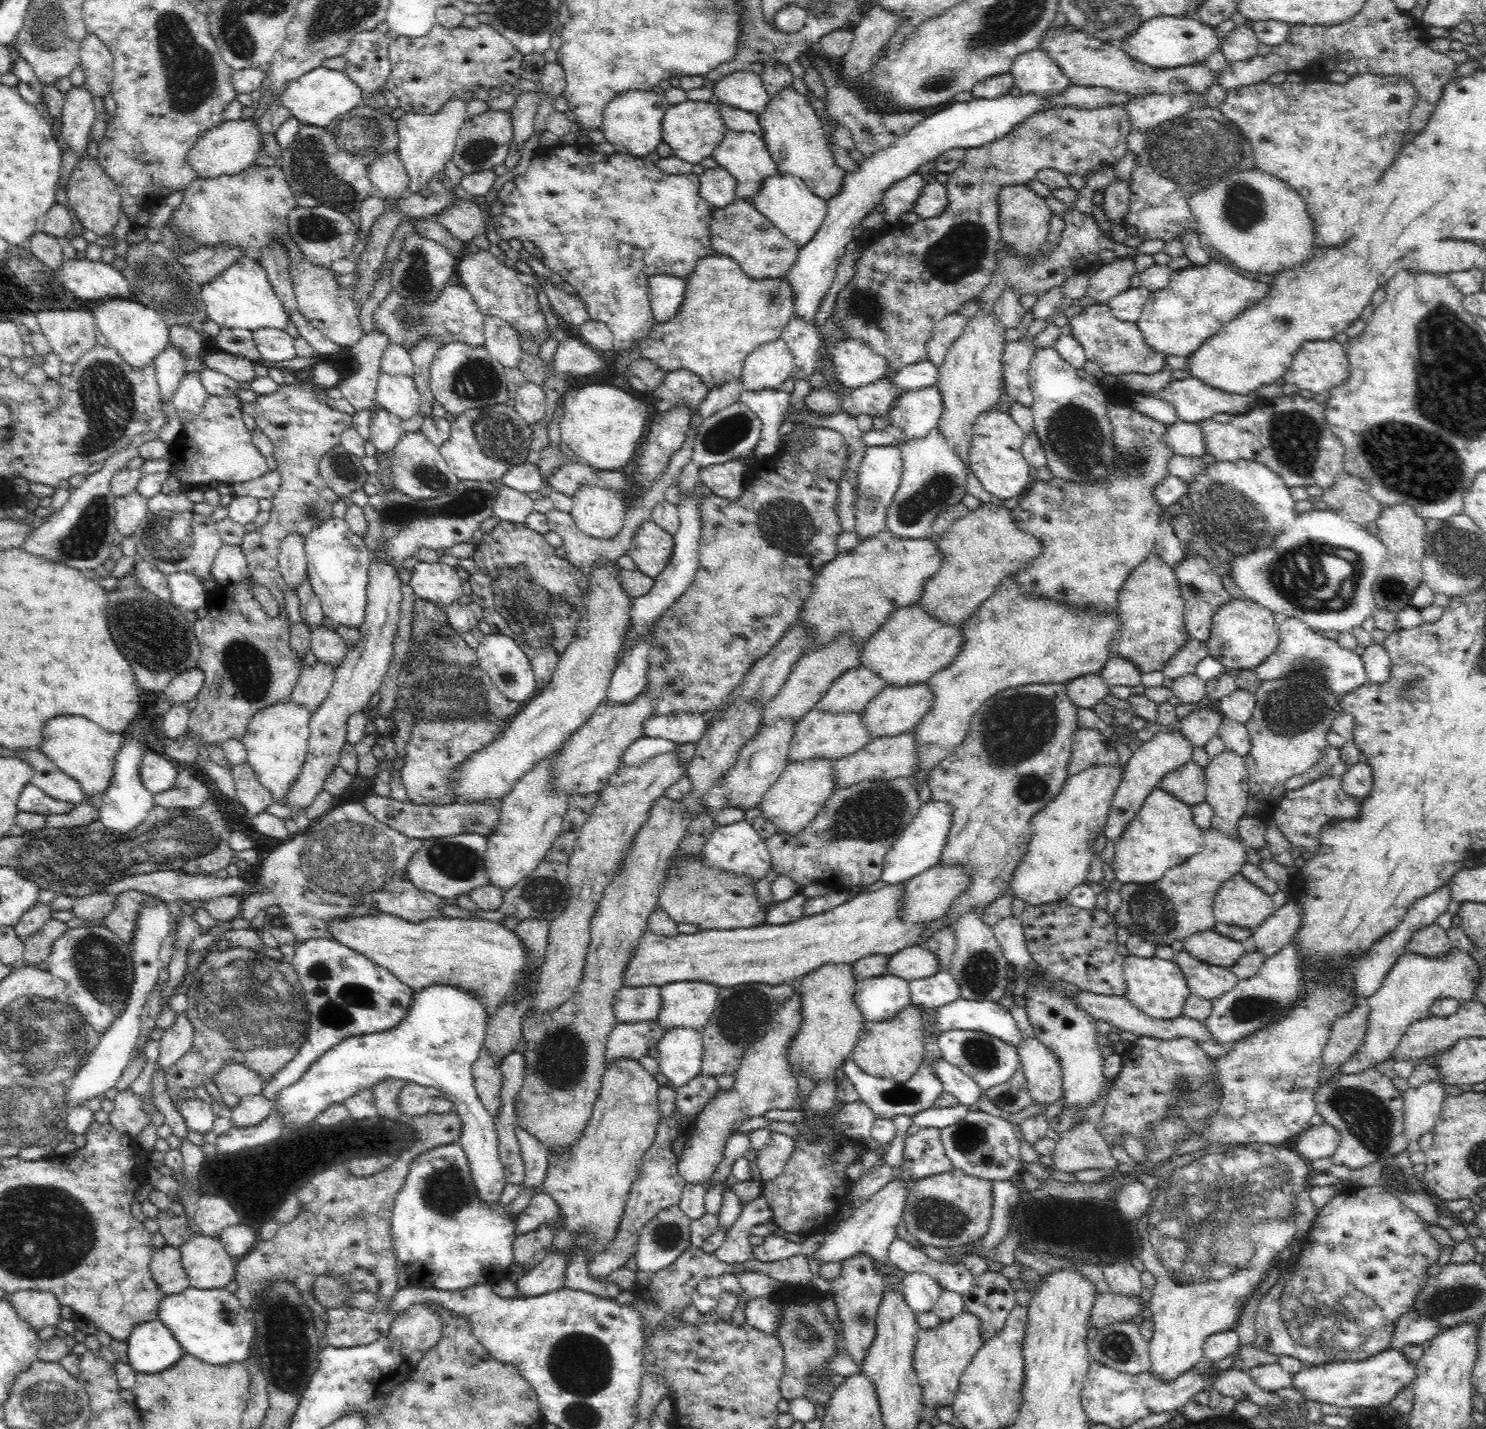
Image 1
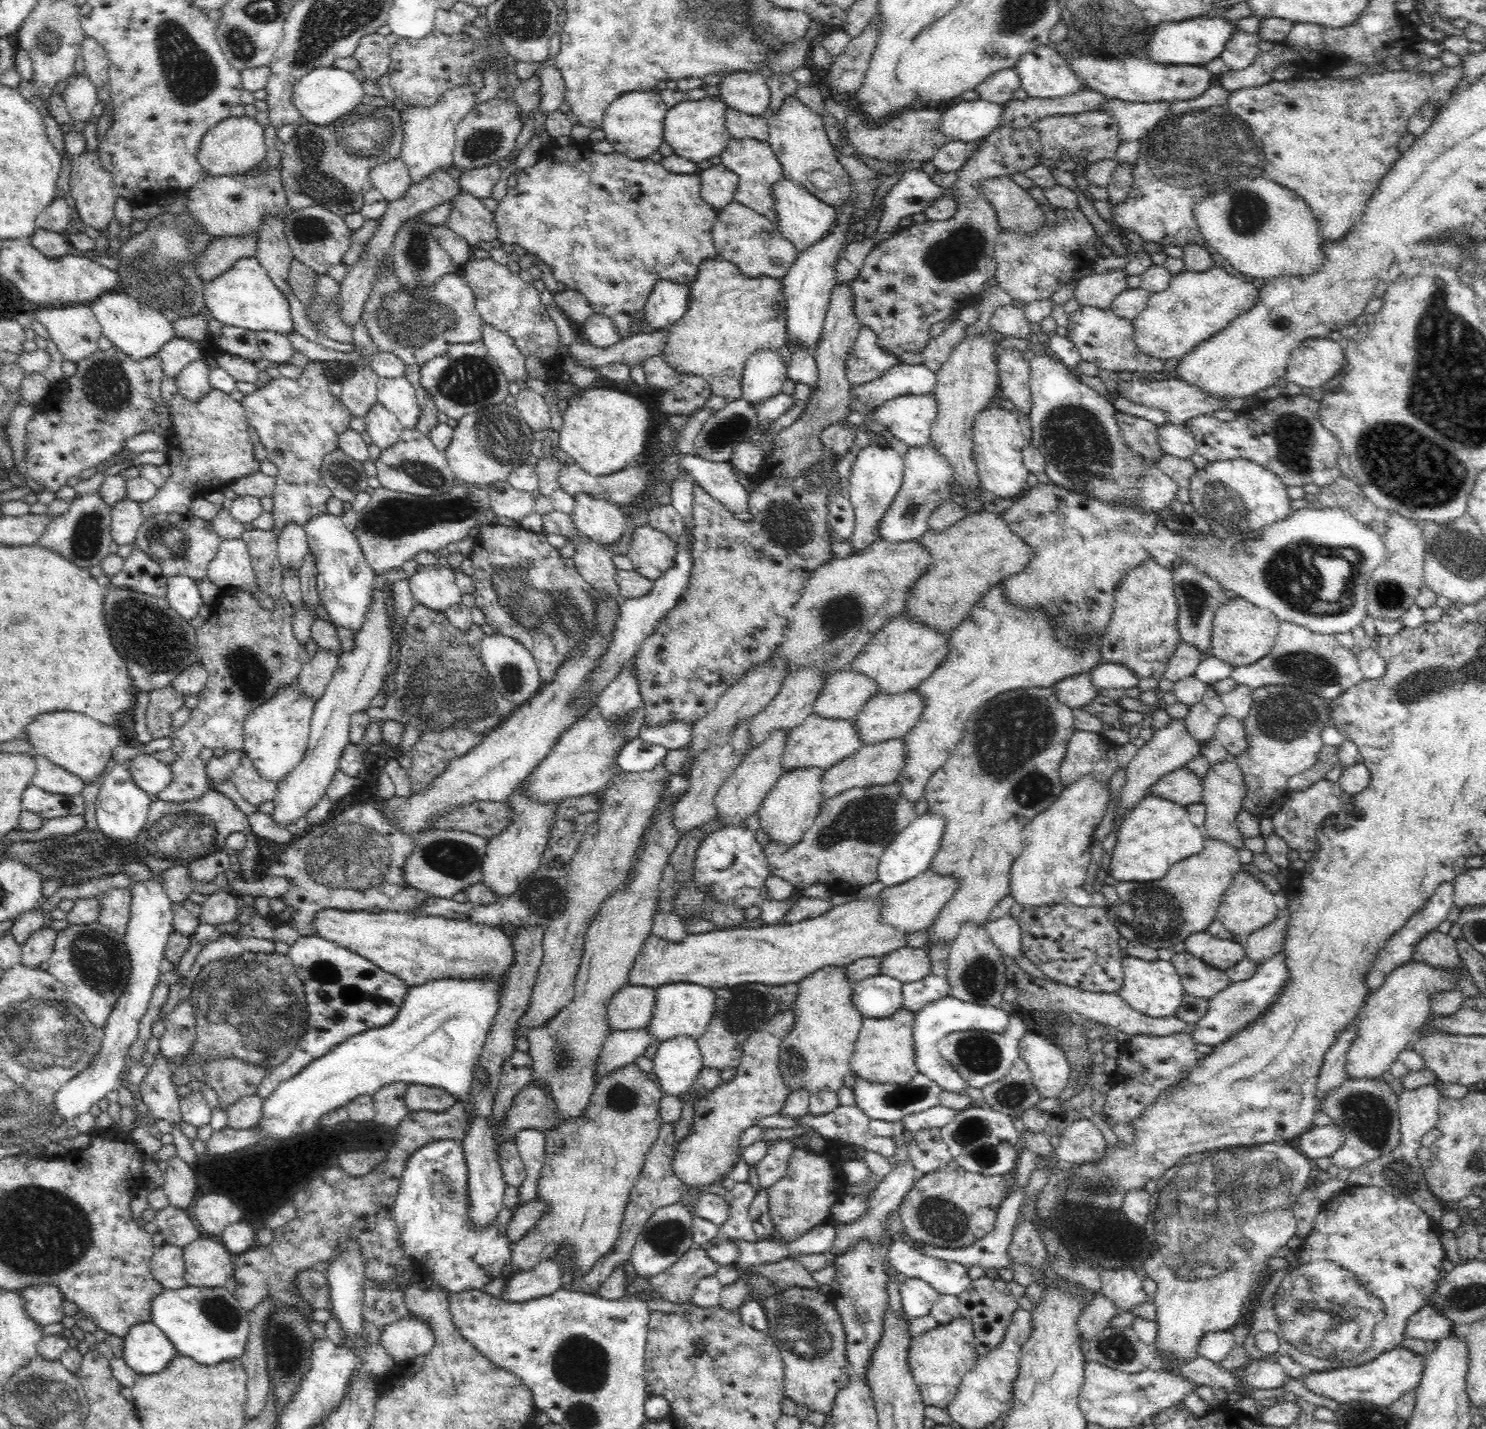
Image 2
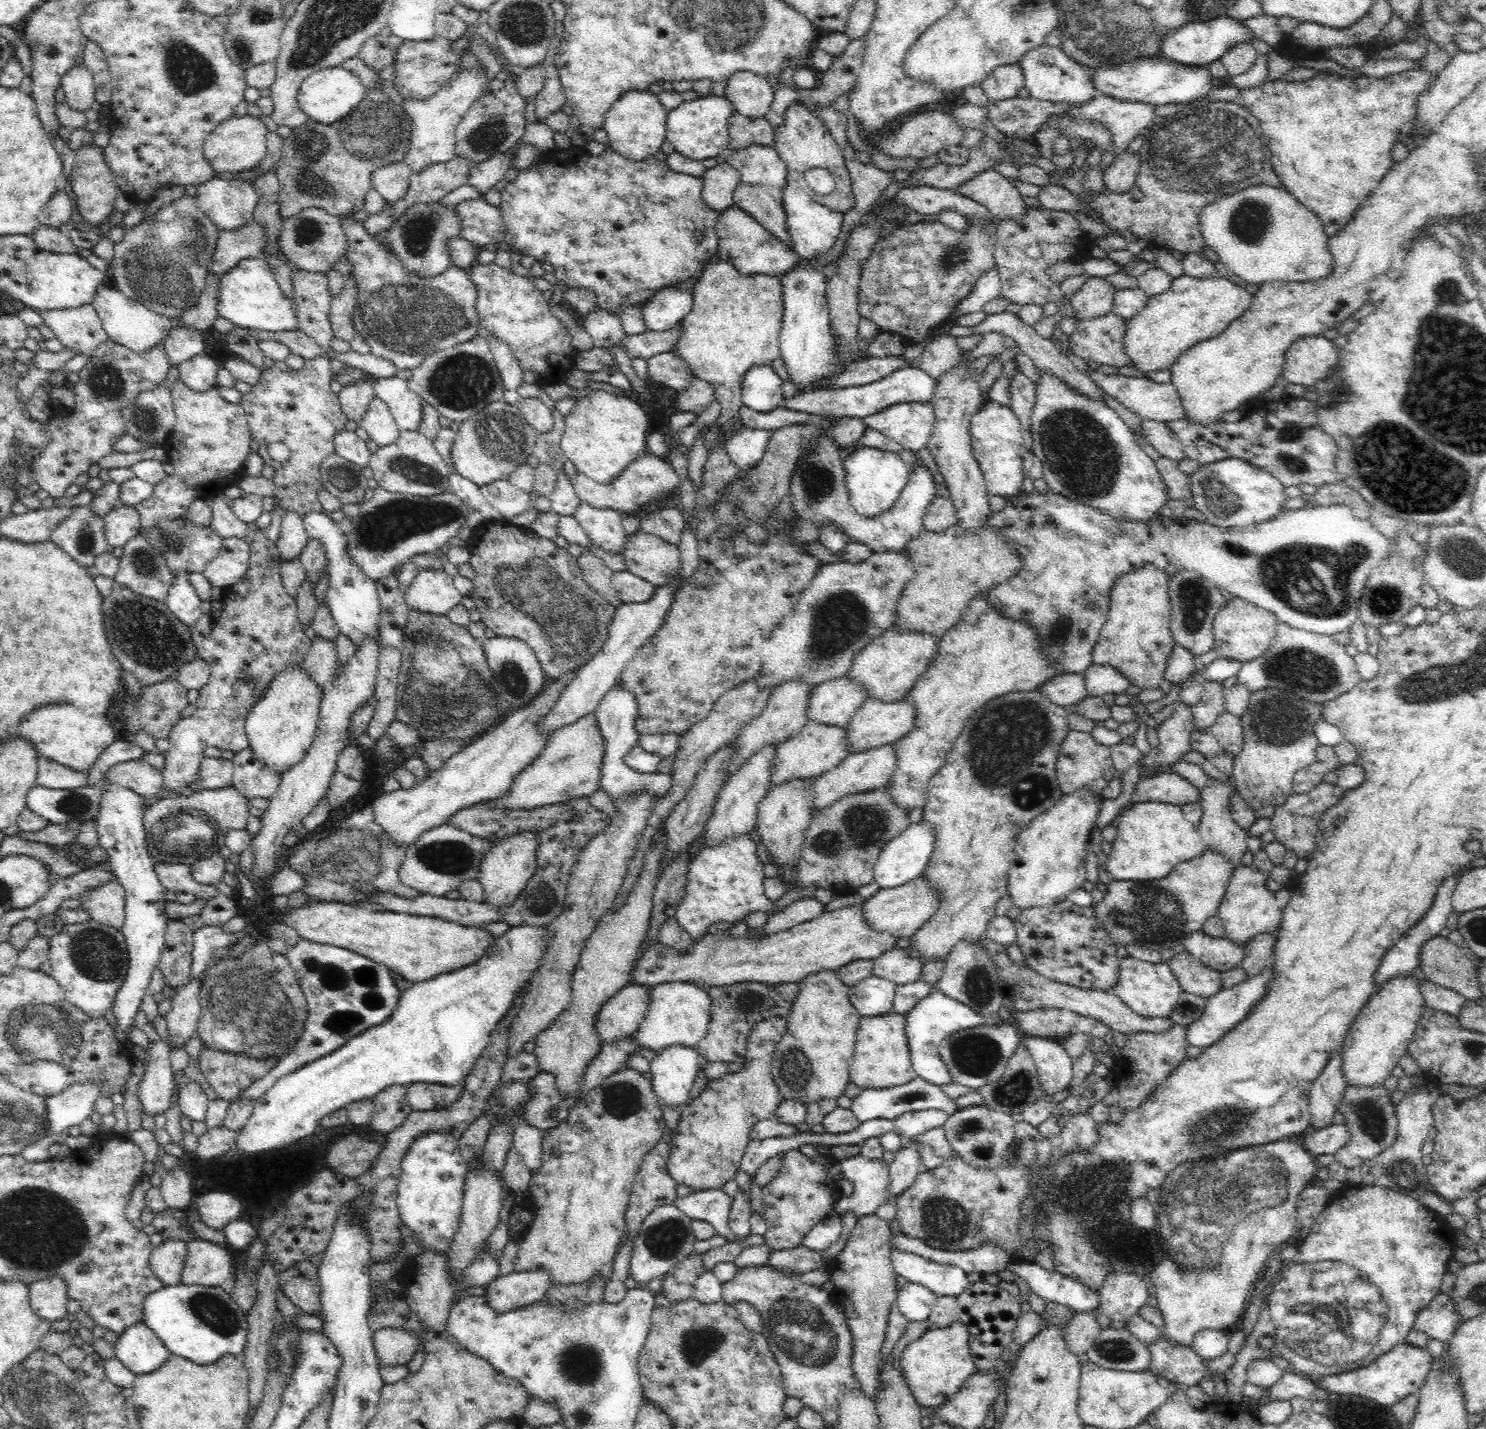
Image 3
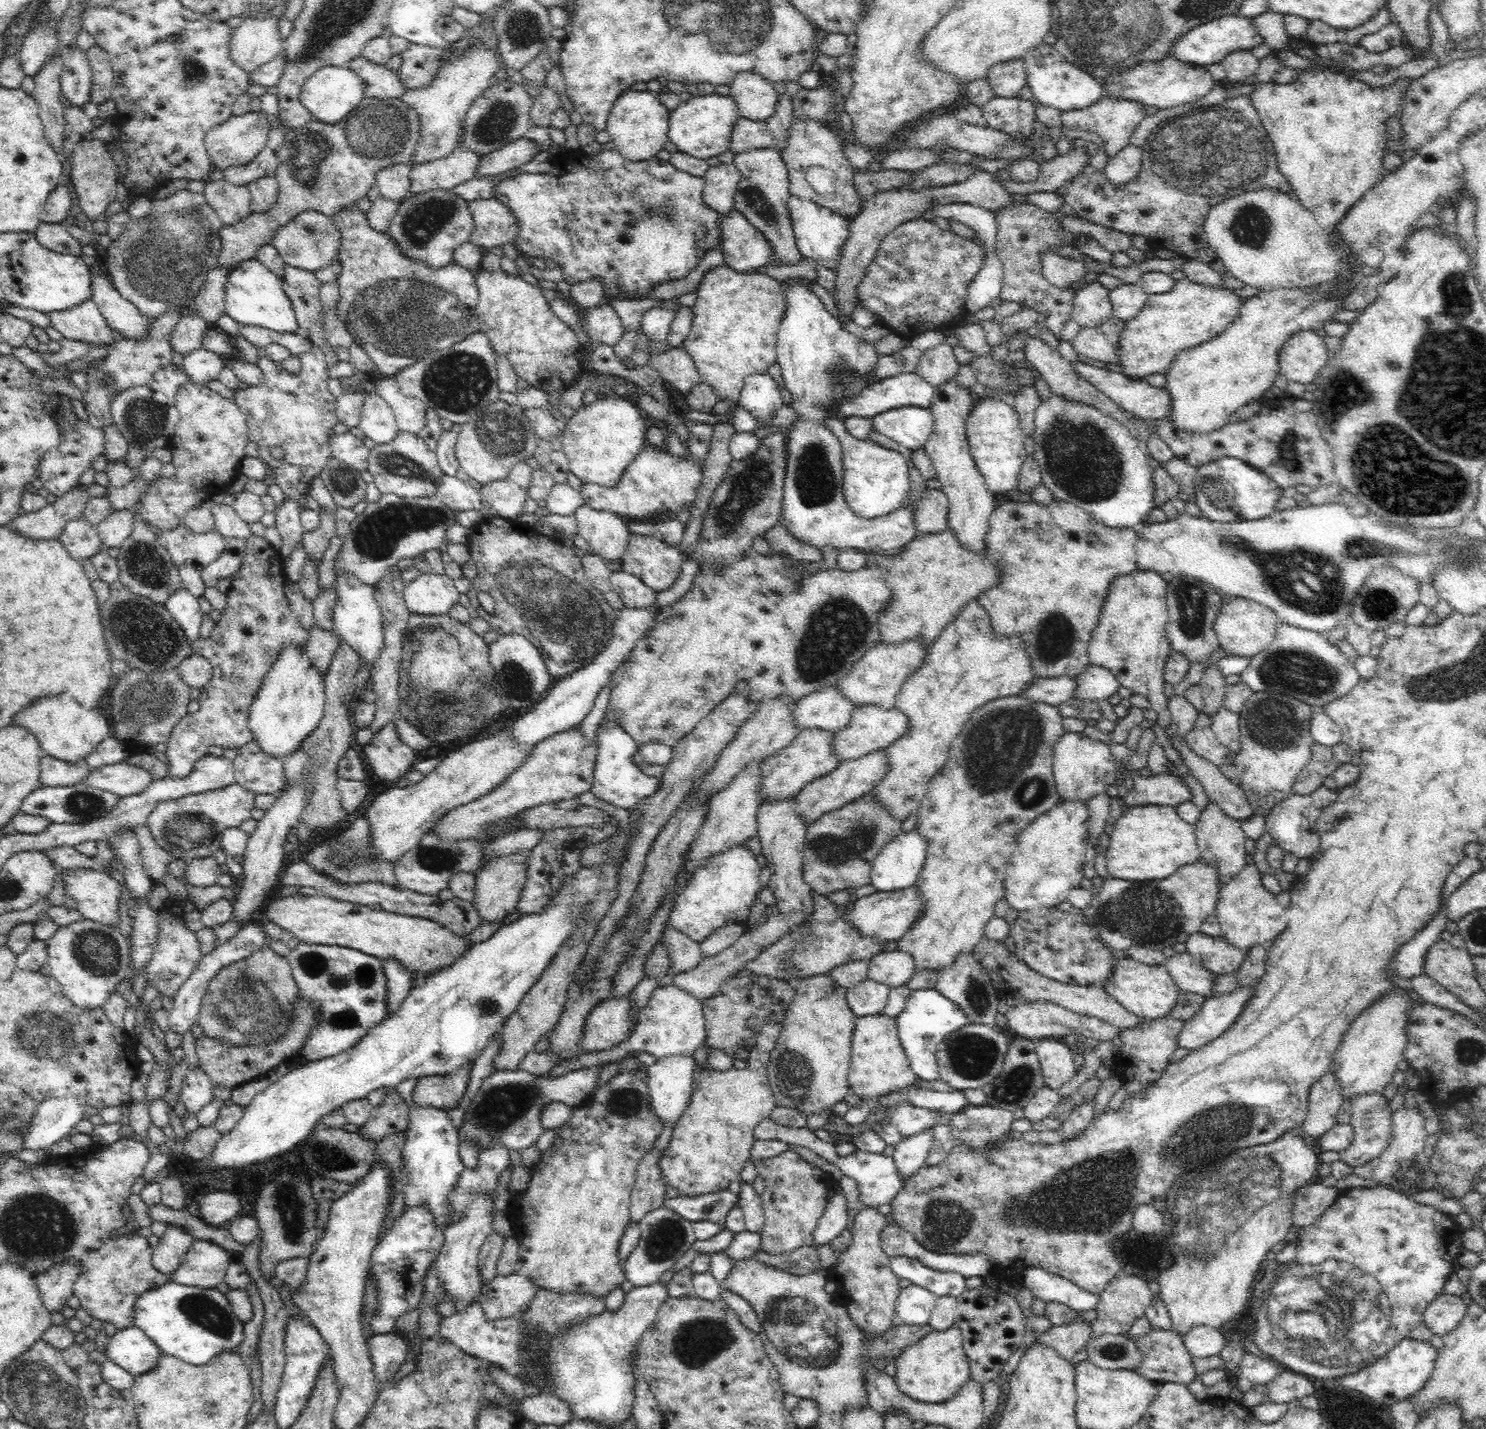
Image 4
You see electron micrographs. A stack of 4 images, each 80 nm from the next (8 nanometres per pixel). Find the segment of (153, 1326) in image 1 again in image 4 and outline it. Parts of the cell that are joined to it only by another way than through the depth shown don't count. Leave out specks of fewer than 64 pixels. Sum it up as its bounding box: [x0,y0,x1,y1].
[104,1325,160,1377]

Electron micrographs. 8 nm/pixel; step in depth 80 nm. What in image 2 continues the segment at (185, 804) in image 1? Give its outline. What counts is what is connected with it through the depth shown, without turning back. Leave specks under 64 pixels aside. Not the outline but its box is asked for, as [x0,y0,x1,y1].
[155,361,350,803]

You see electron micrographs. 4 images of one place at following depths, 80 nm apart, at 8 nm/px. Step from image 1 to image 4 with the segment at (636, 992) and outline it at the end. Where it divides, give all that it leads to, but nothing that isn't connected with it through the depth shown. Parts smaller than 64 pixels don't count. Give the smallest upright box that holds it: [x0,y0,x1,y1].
[582,997,632,1054]

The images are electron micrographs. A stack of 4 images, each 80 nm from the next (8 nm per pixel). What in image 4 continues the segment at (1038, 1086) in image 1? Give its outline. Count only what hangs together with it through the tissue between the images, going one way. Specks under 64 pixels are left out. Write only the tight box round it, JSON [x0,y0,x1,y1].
[1035,1037,1077,1090]

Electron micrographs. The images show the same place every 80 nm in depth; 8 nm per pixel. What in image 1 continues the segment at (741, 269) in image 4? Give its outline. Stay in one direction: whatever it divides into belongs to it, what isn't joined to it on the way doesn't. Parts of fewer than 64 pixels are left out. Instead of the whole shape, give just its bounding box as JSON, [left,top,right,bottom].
[709,199,801,279]

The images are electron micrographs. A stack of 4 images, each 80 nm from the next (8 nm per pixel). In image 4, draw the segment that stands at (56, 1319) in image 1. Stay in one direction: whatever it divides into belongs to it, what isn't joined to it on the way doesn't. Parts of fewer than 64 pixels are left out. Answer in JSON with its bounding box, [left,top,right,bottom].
[36,1259,80,1313]

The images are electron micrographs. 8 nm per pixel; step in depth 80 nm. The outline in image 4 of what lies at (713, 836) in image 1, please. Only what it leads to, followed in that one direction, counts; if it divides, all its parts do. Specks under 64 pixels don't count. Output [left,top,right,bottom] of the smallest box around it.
[668,846,760,943]

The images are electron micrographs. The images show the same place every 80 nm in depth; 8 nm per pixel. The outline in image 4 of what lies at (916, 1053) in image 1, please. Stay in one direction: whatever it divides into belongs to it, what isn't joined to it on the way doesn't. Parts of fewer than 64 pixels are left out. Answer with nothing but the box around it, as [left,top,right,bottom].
[848,1013,918,1102]

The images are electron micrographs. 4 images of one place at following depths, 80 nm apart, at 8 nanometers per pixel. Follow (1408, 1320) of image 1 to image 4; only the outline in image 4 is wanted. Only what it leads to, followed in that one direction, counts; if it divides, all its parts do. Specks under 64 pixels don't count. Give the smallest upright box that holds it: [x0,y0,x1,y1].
[1422,1292,1468,1338]

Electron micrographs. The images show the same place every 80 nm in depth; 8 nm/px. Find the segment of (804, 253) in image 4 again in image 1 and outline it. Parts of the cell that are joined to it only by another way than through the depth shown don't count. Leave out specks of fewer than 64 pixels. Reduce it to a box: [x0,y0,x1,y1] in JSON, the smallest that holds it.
[752,174,828,248]

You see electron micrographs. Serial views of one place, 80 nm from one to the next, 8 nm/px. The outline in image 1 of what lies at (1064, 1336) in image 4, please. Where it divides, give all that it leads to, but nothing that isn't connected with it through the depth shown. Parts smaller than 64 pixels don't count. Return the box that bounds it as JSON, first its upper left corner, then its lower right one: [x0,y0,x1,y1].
[1088,1293,1146,1330]

